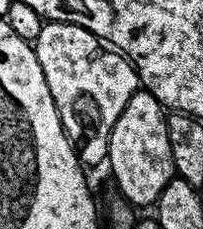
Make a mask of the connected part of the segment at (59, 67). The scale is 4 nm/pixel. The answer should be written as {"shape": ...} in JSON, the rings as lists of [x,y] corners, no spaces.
{"shape":[[[42,22],[35,50],[47,89],[51,89],[55,109],[78,159],[89,169],[100,163],[102,166],[109,157],[111,129],[115,129],[115,121],[119,121],[127,101],[139,90],[133,64],[104,39],[74,23]]]}

